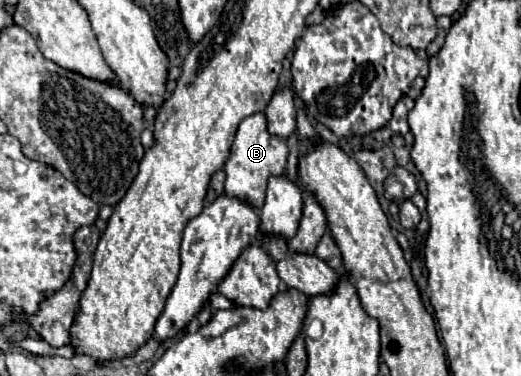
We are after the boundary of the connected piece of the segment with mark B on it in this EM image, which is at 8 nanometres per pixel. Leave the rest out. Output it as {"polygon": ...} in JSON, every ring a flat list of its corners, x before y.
{"polygon":[[255,112,251,116,247,116,237,130,235,142,231,146,231,154,225,162,225,190,229,196,237,196,243,198,247,202,251,202,255,208,259,208,265,200,265,188,267,188,267,178,273,174,283,174,285,164,287,164,287,156,289,156,289,148,287,148,287,140,273,136,267,132,267,120,263,112]]}

